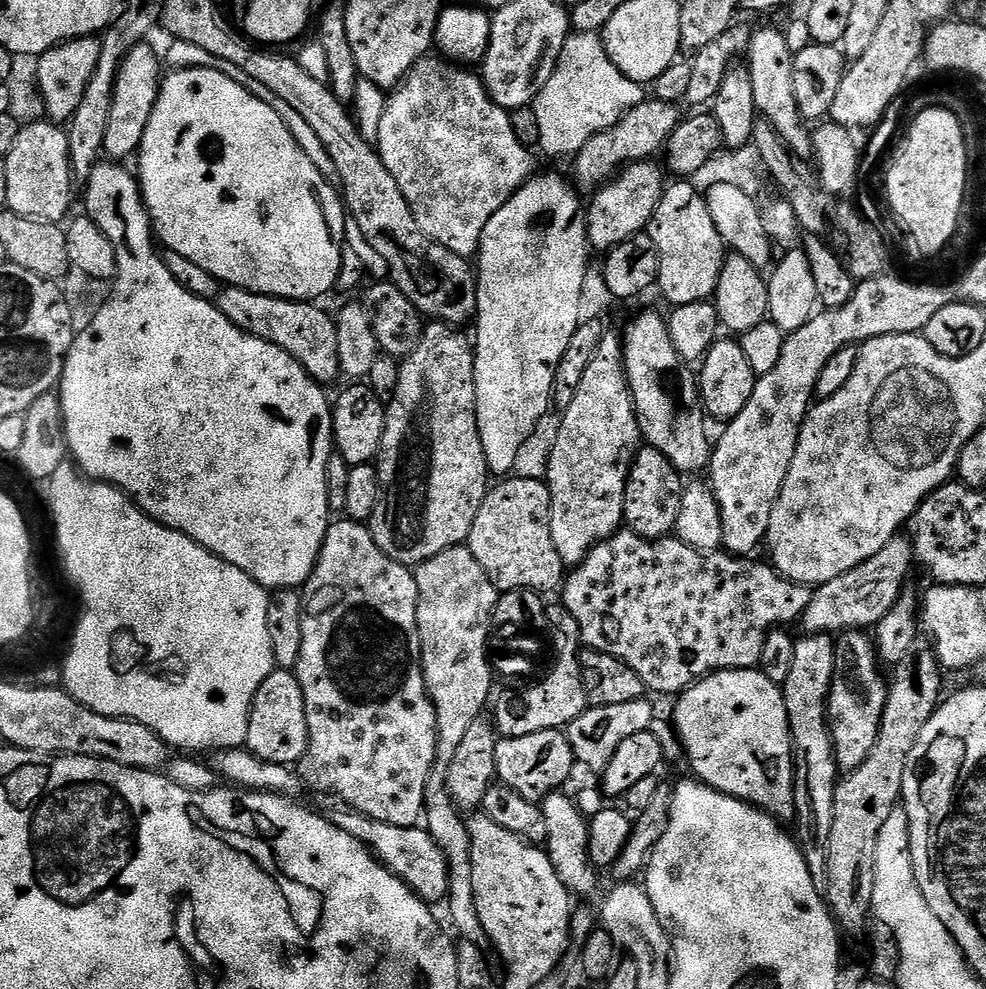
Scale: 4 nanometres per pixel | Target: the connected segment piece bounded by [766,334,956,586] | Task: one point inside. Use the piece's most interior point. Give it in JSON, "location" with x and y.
{"location":[840,504]}

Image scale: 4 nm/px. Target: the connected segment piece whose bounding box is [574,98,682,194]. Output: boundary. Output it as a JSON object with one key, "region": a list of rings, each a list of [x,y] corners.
{"region":[[[646,98],[638,106],[634,106],[634,110],[627,112],[617,124],[594,134],[594,138],[590,138],[590,142],[586,142],[586,146],[582,146],[582,150],[575,154],[575,187],[581,193],[595,193],[601,185],[613,179],[625,164],[634,164],[637,160],[652,160],[655,152],[667,145],[670,134],[674,134],[674,130],[680,125],[682,112],[678,109],[676,104],[665,100]]]}

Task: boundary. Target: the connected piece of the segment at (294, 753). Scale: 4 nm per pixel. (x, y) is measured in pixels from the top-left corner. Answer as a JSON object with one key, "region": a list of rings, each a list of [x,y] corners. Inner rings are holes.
{"region":[[[273,670],[258,690],[250,710],[247,751],[275,764],[299,765],[308,749],[306,698],[295,671]]]}

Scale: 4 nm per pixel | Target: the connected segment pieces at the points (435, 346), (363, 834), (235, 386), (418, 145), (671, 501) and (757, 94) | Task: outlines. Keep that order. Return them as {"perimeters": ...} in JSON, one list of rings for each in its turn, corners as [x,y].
{"perimeters":[[[[443,322],[429,323],[424,329],[423,336],[420,337],[420,345],[401,363],[398,386],[386,404],[384,414],[386,426],[382,434],[382,446],[374,461],[376,472],[380,475],[382,495],[380,504],[372,515],[370,531],[374,542],[378,542],[378,546],[382,551],[400,564],[419,566],[425,564],[430,558],[434,558],[434,554],[442,554],[442,550],[463,545],[474,526],[474,518],[478,514],[478,510],[482,506],[484,497],[487,496],[490,487],[488,463],[486,462],[486,454],[482,450],[482,438],[478,434],[478,422],[476,421],[476,358],[469,337],[467,340],[460,332],[463,331],[457,330],[451,324]]],[[[340,810],[344,812],[331,813],[333,824],[346,830],[354,838],[358,838],[367,848],[372,849],[377,860],[385,864],[394,875],[412,887],[413,892],[425,902],[443,901],[448,894],[448,860],[438,850],[438,842],[430,838],[427,827],[403,828],[390,826],[390,822],[378,822],[361,812]]],[[[101,162],[92,169],[91,178],[86,182],[86,215],[117,245],[120,268],[116,271],[114,291],[99,308],[94,322],[72,341],[72,348],[64,363],[64,375],[58,385],[71,459],[77,460],[75,463],[83,475],[97,482],[115,484],[117,488],[128,493],[136,505],[153,520],[189,536],[195,544],[221,556],[228,564],[238,566],[238,570],[250,574],[250,578],[254,578],[262,587],[269,590],[299,589],[307,584],[316,568],[330,523],[328,460],[334,454],[330,396],[328,400],[324,393],[327,391],[286,350],[282,350],[271,340],[263,340],[251,332],[243,332],[220,313],[219,307],[213,301],[198,298],[182,287],[178,278],[174,278],[174,274],[164,265],[161,253],[156,253],[158,240],[154,235],[152,216],[144,204],[140,181],[133,173],[131,176],[124,167],[120,162]]],[[[429,54],[424,59],[419,60],[408,71],[408,77],[400,84],[397,84],[391,95],[387,97],[374,144],[379,151],[382,162],[386,166],[386,170],[390,170],[390,174],[394,174],[394,182],[398,182],[398,186],[402,190],[402,194],[406,198],[406,202],[410,206],[418,226],[422,226],[424,233],[434,242],[446,246],[446,250],[454,250],[454,254],[472,258],[479,253],[480,239],[486,230],[486,222],[490,222],[490,218],[494,218],[494,214],[498,214],[501,206],[533,175],[532,156],[528,153],[527,146],[520,141],[520,136],[516,133],[516,128],[512,125],[511,118],[508,117],[511,116],[509,109],[503,108],[492,100],[492,96],[488,93],[488,88],[485,86],[483,79],[477,73],[475,76],[472,73],[475,71],[469,70],[467,67],[457,66],[444,58],[435,60],[434,57],[435,55]]],[[[644,446],[632,459],[624,495],[624,524],[627,531],[647,540],[663,540],[673,535],[678,522],[678,510],[682,506],[682,494],[686,484],[670,458],[656,448]]],[[[756,28],[748,44],[746,65],[754,90],[754,102],[757,113],[772,124],[773,130],[780,136],[793,155],[808,158],[813,155],[812,132],[803,116],[800,115],[798,101],[794,94],[795,55],[786,46],[786,38],[781,29]]]]}

